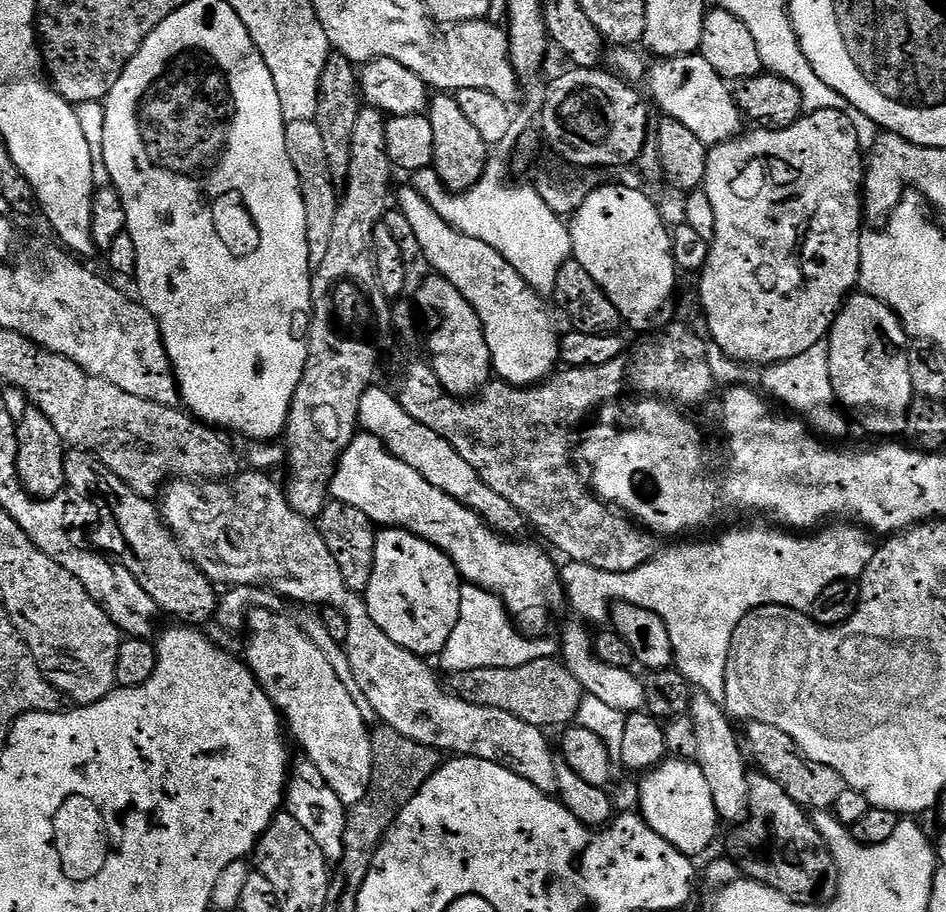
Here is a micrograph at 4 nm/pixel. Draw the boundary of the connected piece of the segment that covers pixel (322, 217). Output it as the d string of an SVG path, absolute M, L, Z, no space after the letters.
M315 120L286 123L286 154L290 154L290 162L294 162L298 186L302 190L302 202L306 206L306 242L310 250L310 266L315 270L326 259L330 234L334 234L334 218L340 205L338 185L330 178L324 140Z

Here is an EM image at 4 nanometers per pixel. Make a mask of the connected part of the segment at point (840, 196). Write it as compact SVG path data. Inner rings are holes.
M818 110L801 116L794 126L786 130L769 132L767 128L745 131L734 140L726 140L708 153L706 178L702 191L714 206L714 238L710 241L710 254L702 261L700 272L700 304L708 319L707 335L732 360L747 366L767 366L805 354L816 343L823 341L832 330L844 301L853 295L860 279L860 238L862 227L862 189L866 171L866 156L854 134L854 126L840 112Z

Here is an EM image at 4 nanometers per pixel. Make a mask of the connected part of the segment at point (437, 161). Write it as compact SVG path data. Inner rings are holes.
M433 95L428 101L426 115L430 126L434 130L432 168L453 194L470 190L480 181L486 170L490 155L489 144L482 142L478 129L466 119L466 113L462 110L462 106L458 106L455 95Z

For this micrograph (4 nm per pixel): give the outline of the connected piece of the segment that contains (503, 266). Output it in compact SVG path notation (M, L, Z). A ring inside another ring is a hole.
M408 186L401 192L399 189L398 200L399 196L398 211L406 214L418 237L423 263L428 263L431 271L450 282L450 286L458 286L458 294L474 306L474 314L478 314L486 334L486 346L490 346L493 373L517 388L549 379L560 360L560 340L558 332L556 336L552 329L551 318L544 313L541 293L528 287L522 274L518 274L518 270L514 270L494 246L486 246L486 242L463 236L452 228L446 218L442 218L442 214L418 194L415 186Z

